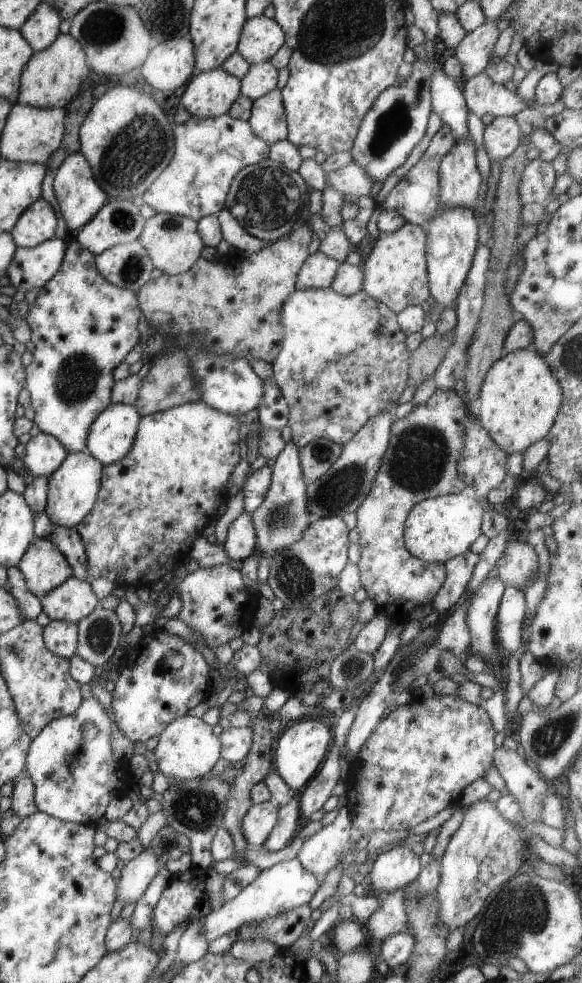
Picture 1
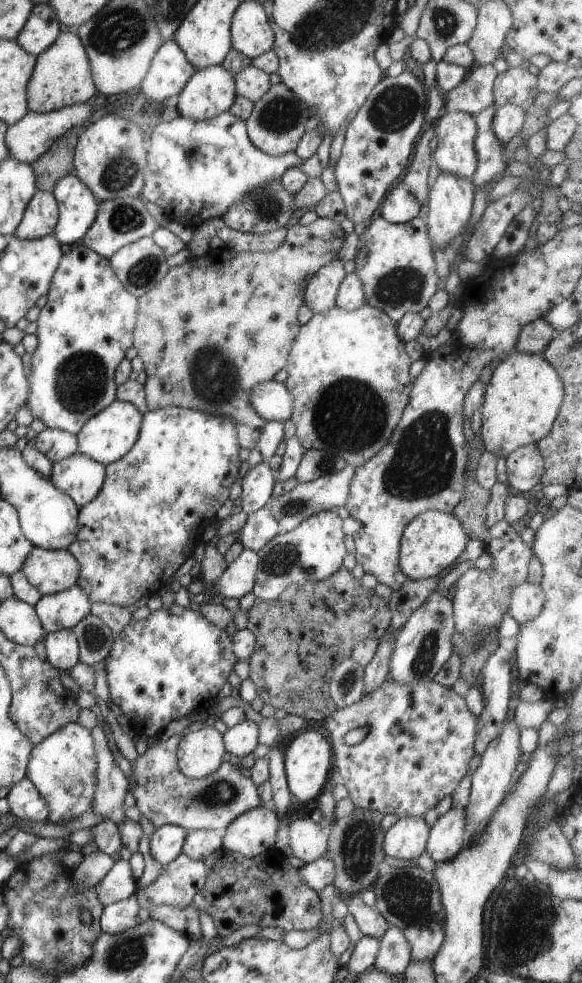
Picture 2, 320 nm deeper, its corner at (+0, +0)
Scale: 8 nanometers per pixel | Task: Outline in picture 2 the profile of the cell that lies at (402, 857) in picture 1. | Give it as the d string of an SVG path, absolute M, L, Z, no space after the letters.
M422 816L400 817L384 831L382 851L391 858L413 860L425 850L429 829Z

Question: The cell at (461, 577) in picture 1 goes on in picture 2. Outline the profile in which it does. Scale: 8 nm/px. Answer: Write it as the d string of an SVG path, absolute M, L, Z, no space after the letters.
M505 519L495 522L488 529L489 542L485 550L492 558L492 569L486 571L472 566L461 574L461 577L451 587L452 611L454 629L450 638L452 652L463 658L467 656L475 645L481 643L490 631L497 629L501 622L501 614L508 607L508 596L512 585L525 581L527 564L531 560L533 551L515 532L513 526Z

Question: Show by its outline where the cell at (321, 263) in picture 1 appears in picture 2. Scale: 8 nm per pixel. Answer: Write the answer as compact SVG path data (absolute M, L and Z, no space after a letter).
M335 258L319 268L308 280L304 290L304 304L312 314L325 312L336 304L336 292L345 275L343 261Z

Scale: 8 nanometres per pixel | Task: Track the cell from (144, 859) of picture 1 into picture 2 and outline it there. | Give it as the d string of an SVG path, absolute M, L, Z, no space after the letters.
M161 825L156 828L149 838L150 854L157 865L171 862L182 852L182 844L185 840L186 831L177 825Z

